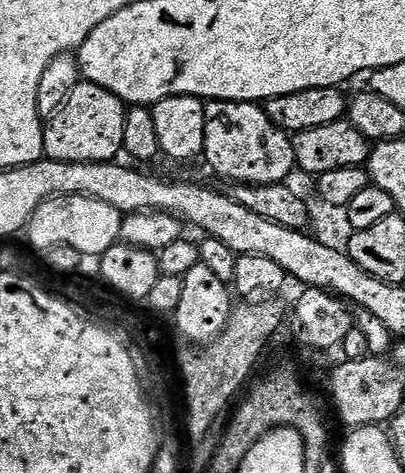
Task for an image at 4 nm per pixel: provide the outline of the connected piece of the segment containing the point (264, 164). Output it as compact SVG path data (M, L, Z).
M212 100L204 114L204 161L226 182L280 184L295 171L294 141L268 118L265 107L253 100Z

